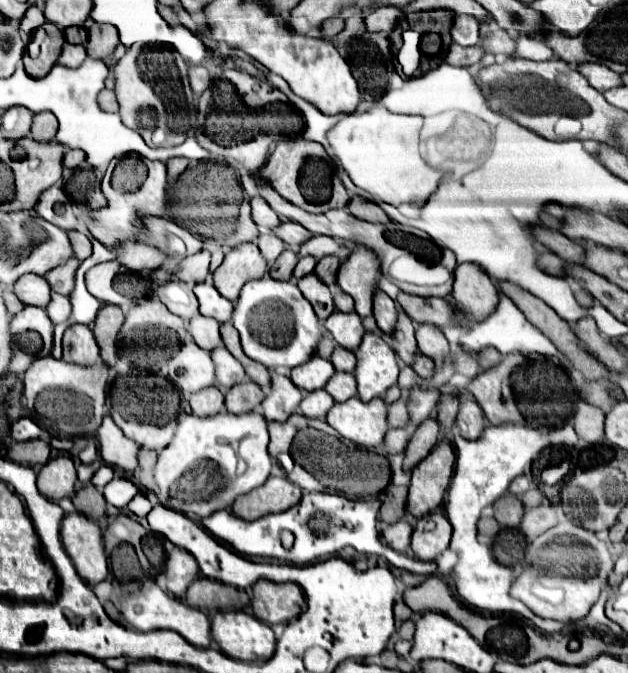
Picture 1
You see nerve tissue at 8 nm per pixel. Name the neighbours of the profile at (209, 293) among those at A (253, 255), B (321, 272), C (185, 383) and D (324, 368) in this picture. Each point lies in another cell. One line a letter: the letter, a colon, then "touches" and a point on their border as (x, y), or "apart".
A: touches (221, 293)
B: apart
C: apart
D: apart

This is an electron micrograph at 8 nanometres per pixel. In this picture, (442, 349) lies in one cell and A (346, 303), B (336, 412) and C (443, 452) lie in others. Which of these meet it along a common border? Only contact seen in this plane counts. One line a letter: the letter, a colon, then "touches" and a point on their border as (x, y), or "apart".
A: apart
B: apart
C: apart

